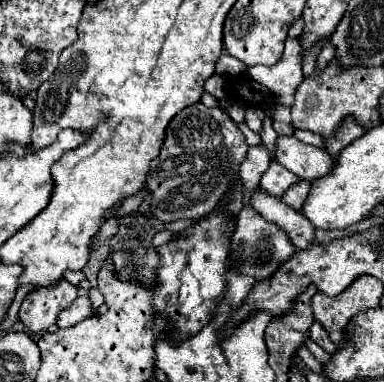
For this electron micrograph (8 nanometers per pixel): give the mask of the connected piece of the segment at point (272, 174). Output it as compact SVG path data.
M271 162L271 166L267 168L267 172L261 176L259 186L269 192L271 196L283 196L291 186L295 186L301 178L291 174L289 170L285 170L281 164Z

